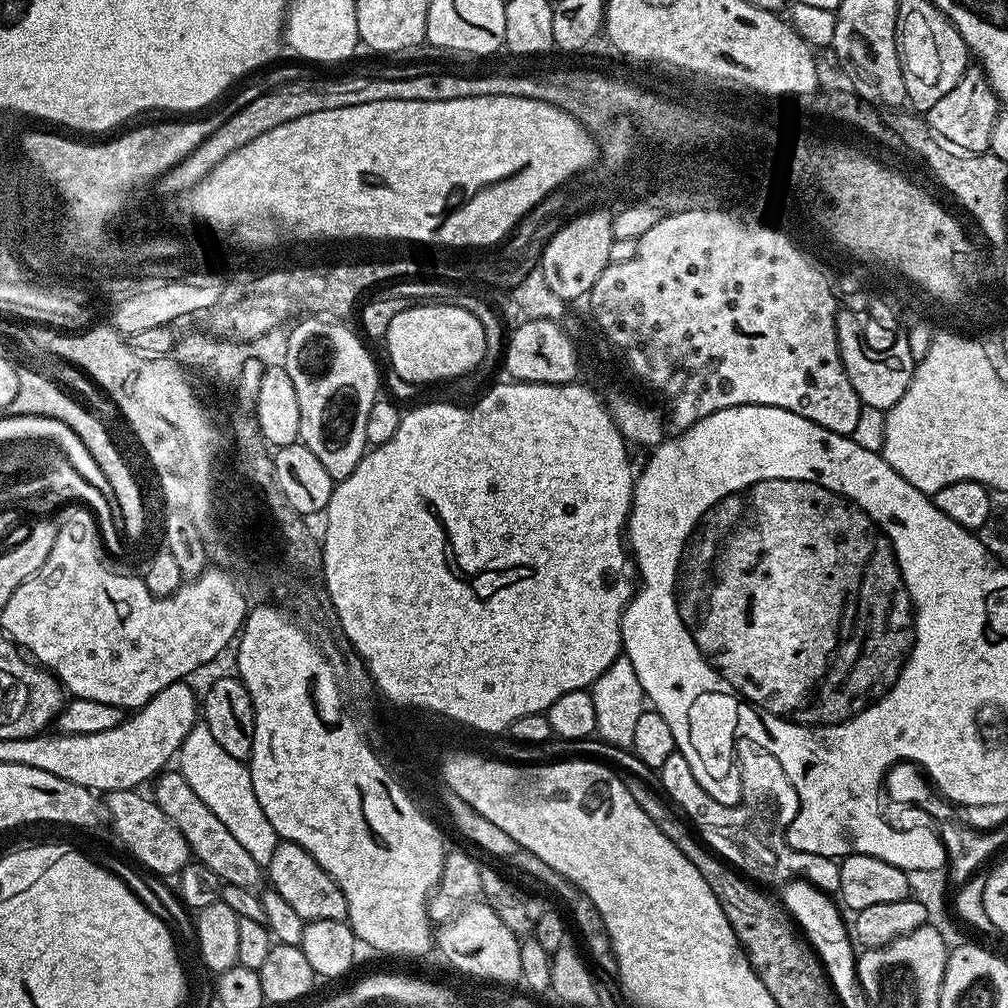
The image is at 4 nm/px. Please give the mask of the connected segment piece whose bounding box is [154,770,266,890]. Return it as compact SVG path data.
M180 771L161 772L155 777L155 784L154 799L157 806L163 810L166 818L170 818L170 822L174 822L174 826L178 826L178 830L182 830L182 838L186 838L193 857L199 863L210 866L210 870L214 870L214 874L218 874L224 884L256 890L260 883L265 883L265 869L258 862L254 862L253 856L237 842L234 834L226 830L226 825L218 819L214 810L210 810L210 806L206 806L206 802L202 802L202 798L198 798L194 790L190 790L190 782L186 782Z

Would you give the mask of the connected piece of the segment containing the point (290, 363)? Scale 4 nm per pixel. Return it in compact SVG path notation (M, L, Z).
M308 314L297 322L292 328L292 333L288 336L288 345L284 348L284 360L282 366L286 370L286 374L290 374L290 382L294 382L294 394L298 394L298 426L300 427L299 443L305 444L309 450L318 458L318 462L322 462L322 466L326 466L326 474L330 474L333 481L339 482L345 480L346 477L354 470L354 466L358 466L358 462L362 459L366 449L369 447L366 438L366 418L370 418L370 406L374 406L374 402L378 398L376 392L380 388L380 376L376 373L376 364L372 361L372 356L368 353L368 348L363 339L355 336L350 329L344 325L345 321L340 318L329 318L325 315Z

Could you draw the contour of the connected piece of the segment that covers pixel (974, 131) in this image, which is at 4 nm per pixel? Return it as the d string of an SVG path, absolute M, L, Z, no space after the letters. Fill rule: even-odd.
M969 67L964 73L964 77L946 94L946 98L941 98L926 113L929 128L936 133L937 137L945 145L962 152L987 152L991 142L991 134L996 127L998 115L998 101L996 91L988 85L983 71L979 67Z

